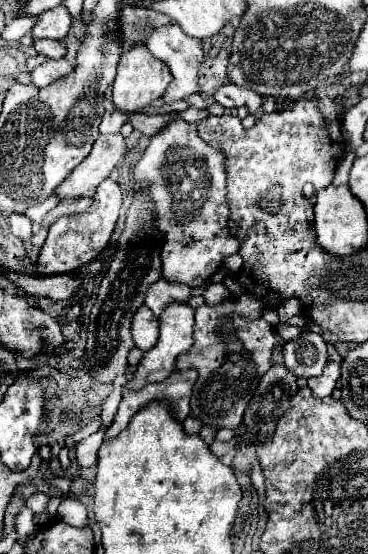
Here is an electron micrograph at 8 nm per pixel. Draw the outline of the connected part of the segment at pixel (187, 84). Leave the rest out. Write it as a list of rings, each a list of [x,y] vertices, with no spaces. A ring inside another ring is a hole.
[[[171,23],[171,25],[165,25],[165,27],[159,27],[159,29],[153,29],[147,37],[147,49],[157,57],[161,59],[163,63],[167,63],[167,67],[171,69],[171,75],[173,75],[173,81],[171,85],[167,87],[167,91],[163,93],[163,103],[173,103],[177,99],[183,99],[183,97],[189,97],[193,93],[199,93],[199,69],[201,69],[201,61],[205,59],[203,57],[203,41],[201,39],[193,39],[189,35],[183,33],[183,29],[177,25],[177,23]]]

